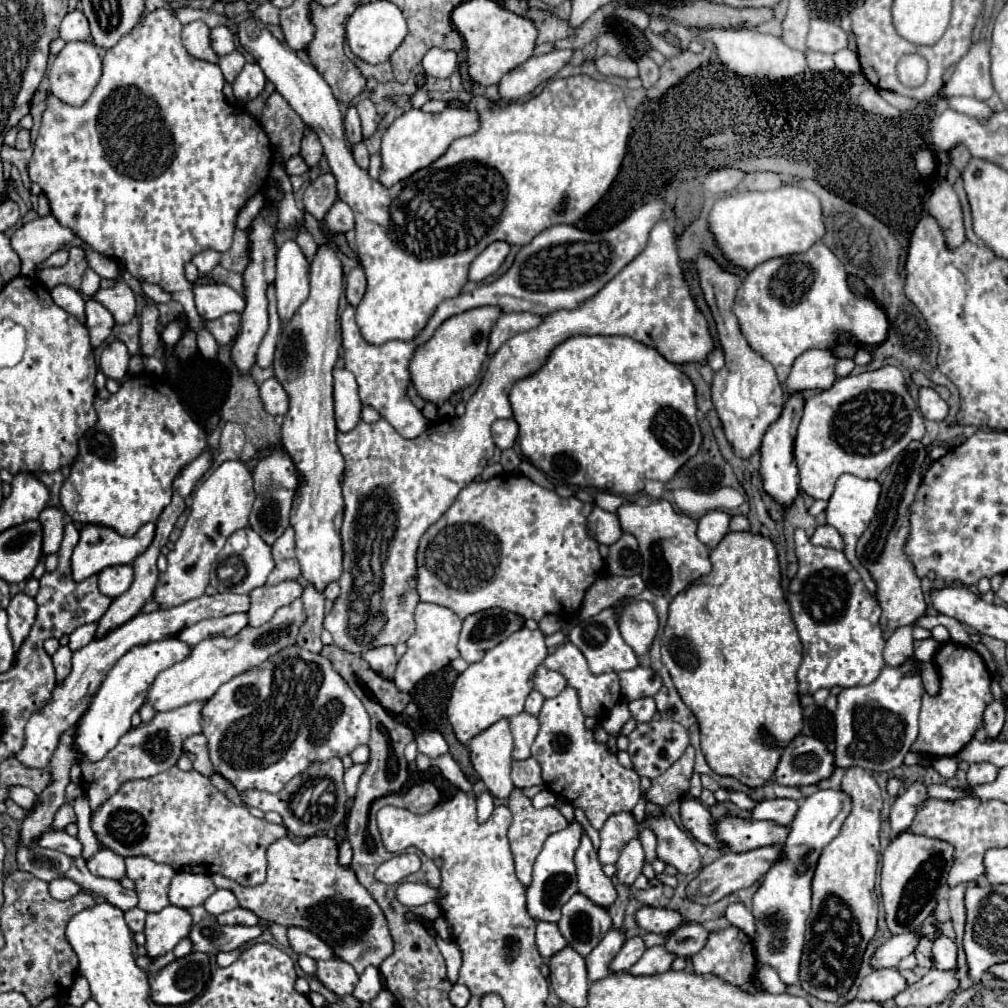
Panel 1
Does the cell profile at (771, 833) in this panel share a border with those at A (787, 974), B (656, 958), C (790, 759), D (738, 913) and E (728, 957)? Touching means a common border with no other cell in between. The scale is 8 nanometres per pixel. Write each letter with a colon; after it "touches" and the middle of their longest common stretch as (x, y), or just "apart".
A: touches (786, 836)
B: apart
C: apart
D: apart
E: apart

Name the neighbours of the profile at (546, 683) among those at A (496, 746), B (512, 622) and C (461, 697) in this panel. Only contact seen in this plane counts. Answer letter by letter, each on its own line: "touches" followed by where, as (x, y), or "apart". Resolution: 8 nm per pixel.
A: apart
B: apart
C: touches (533, 675)

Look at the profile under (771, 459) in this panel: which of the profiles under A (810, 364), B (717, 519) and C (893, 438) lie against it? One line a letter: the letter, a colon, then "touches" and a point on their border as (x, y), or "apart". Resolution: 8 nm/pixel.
A: touches (794, 393)
B: apart
C: touches (793, 447)

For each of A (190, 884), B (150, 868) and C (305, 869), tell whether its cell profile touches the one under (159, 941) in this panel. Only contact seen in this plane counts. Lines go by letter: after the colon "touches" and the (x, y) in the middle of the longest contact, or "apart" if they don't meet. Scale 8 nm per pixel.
A: touches (178, 906)
B: touches (158, 911)
C: apart

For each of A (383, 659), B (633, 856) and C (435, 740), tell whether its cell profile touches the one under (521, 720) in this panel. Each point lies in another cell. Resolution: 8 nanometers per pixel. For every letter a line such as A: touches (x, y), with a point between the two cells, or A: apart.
A: apart
B: apart
C: apart

